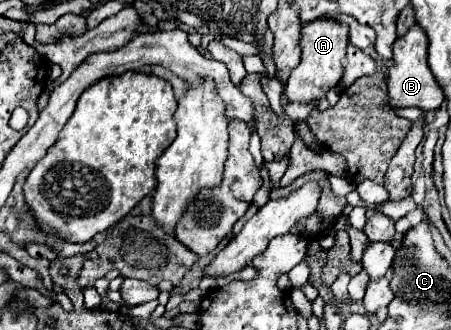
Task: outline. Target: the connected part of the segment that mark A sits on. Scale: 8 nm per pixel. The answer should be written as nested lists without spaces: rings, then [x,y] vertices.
[[[320,17],[312,23],[306,23],[302,27],[302,61],[296,69],[292,69],[288,83],[284,87],[284,95],[288,101],[300,101],[300,103],[312,103],[322,97],[326,97],[330,87],[336,87],[344,67],[344,55],[346,55],[346,45],[348,45],[348,25],[334,21],[332,17]]]

